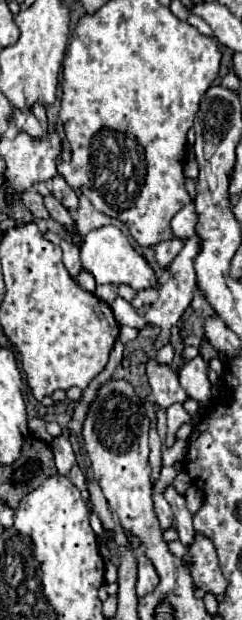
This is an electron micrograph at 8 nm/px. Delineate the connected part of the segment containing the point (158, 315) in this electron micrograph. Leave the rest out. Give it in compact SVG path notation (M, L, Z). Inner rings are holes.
M189 237L169 267L169 281L161 285L159 299L151 305L149 313L145 313L145 321L161 327L161 331L171 331L171 327L181 319L193 299L193 293L197 289L197 275L193 263L199 251L201 237Z

